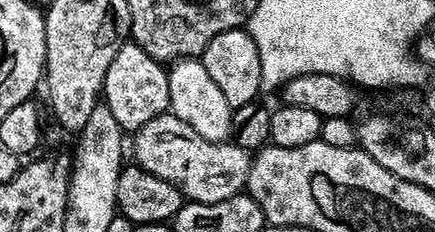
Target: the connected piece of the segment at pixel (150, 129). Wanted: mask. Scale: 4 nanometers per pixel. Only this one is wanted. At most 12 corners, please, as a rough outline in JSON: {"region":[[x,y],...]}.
{"region":[[168,112],[134,131],[137,165],[213,204],[246,187],[252,159]]}

